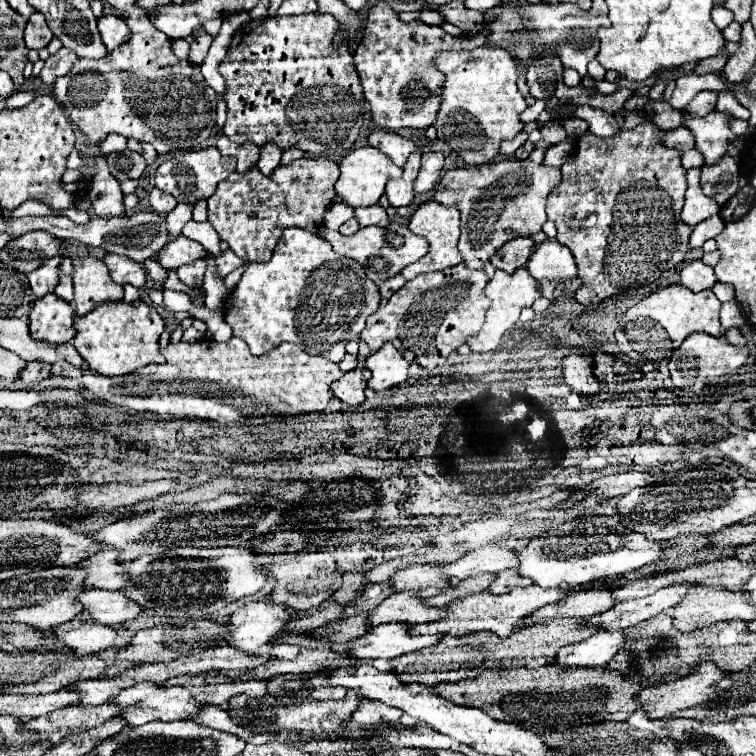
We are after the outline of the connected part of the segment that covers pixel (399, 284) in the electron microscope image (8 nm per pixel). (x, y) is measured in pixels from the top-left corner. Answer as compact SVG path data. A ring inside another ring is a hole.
M397 274L397 276L393 276L393 278L387 278L379 288L381 288L381 296L393 296L399 288L403 288L403 284L405 284L407 280L401 276L401 274Z

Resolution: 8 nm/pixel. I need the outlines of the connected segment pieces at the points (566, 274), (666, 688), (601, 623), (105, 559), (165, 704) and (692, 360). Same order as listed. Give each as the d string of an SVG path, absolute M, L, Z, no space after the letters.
M547 240L535 248L531 260L525 266L537 280L567 282L577 278L577 264L563 244L557 240Z
M703 662L687 678L681 678L671 684L643 688L635 698L641 702L641 710L647 718L667 718L675 712L713 700L717 696L715 684L723 676L727 674L721 672L715 664Z
M675 584L669 588L661 588L655 594L639 600L625 600L609 608L607 612L601 612L599 616L593 616L585 622L585 628L597 626L601 630L625 630L631 628L671 606L681 602L681 598L687 594L687 588L691 584Z
M99 550L87 560L81 560L77 566L87 570L87 578L83 580L85 588L99 588L99 590L119 590L127 584L129 576L121 562L117 562L117 550Z
M141 682L141 684L135 684L131 688L125 688L119 694L115 694L115 698L111 698L109 702L115 702L115 706L121 708L119 716L127 722L127 726L141 726L141 724L147 724L151 720L167 720L167 722L185 720L185 718L195 716L201 708L197 702L193 702L189 688L181 688L181 686L163 688L163 686L157 686L153 682Z
M691 334L679 350L675 350L671 354L669 360L669 372L671 372L671 380L673 386L677 390L701 390L707 382L711 382L717 376L727 376L727 374L735 374L737 368L747 364L747 348L737 348L733 344L729 344L725 338L715 338L709 334Z

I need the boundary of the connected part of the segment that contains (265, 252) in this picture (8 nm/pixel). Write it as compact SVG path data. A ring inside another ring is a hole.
M301 158L289 166L279 166L271 176L251 168L245 174L233 172L223 180L207 200L209 222L231 250L245 262L267 262L285 228L303 228L317 232L323 224L323 212L335 200L335 182L339 166L325 158Z

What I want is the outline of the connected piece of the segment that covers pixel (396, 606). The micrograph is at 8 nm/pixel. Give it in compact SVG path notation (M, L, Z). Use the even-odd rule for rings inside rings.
M399 592L399 594L391 594L377 608L373 608L365 618L365 624L375 628L379 624L389 624L389 622L423 624L439 618L441 618L441 610L423 606L423 600L417 598L413 592Z

